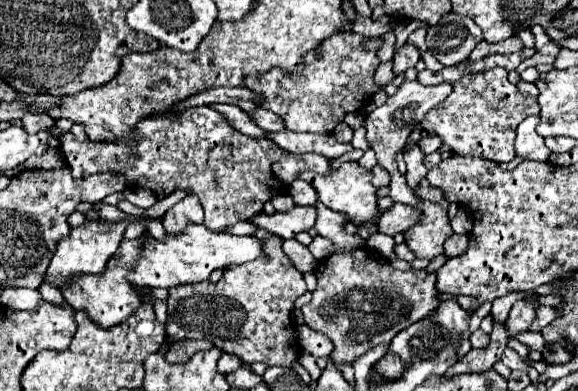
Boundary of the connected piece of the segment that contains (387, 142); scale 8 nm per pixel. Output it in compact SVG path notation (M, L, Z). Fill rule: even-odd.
M411 81L411 83L403 83L397 93L393 97L387 99L385 105L373 109L371 113L365 115L365 131L367 131L367 141L371 145L371 149L377 153L377 161L379 165L383 165L389 173L391 173L391 182L389 184L389 197L397 203L405 203L405 205L411 205L411 207L417 207L421 203L421 199L415 195L415 191L411 191L405 183L405 177L401 173L397 173L397 153L403 151L405 143L407 143L407 137L411 135L411 131L415 129L415 125L419 125L423 121L423 117L433 109L437 107L447 95L451 93L451 83L441 83L441 85L435 85L435 87L425 87L417 81Z

